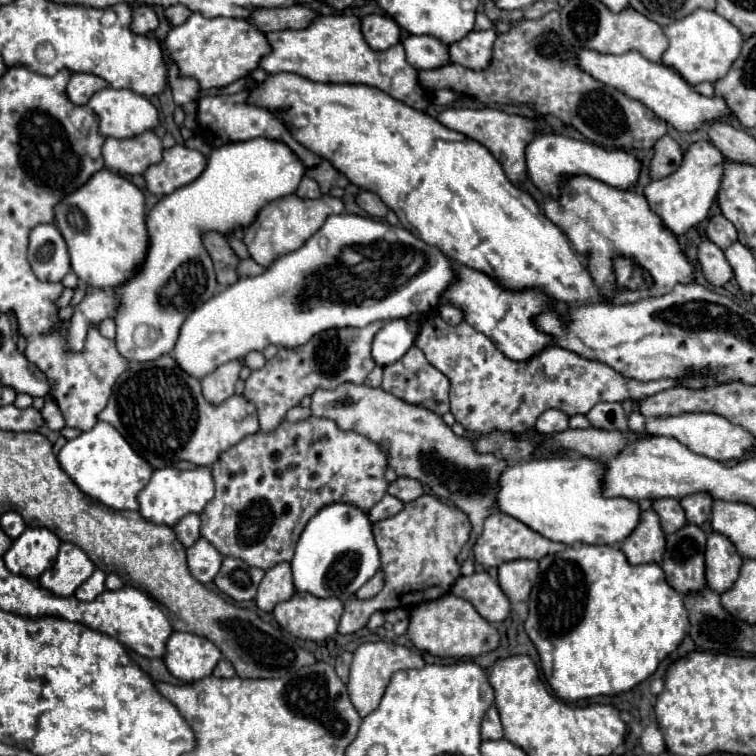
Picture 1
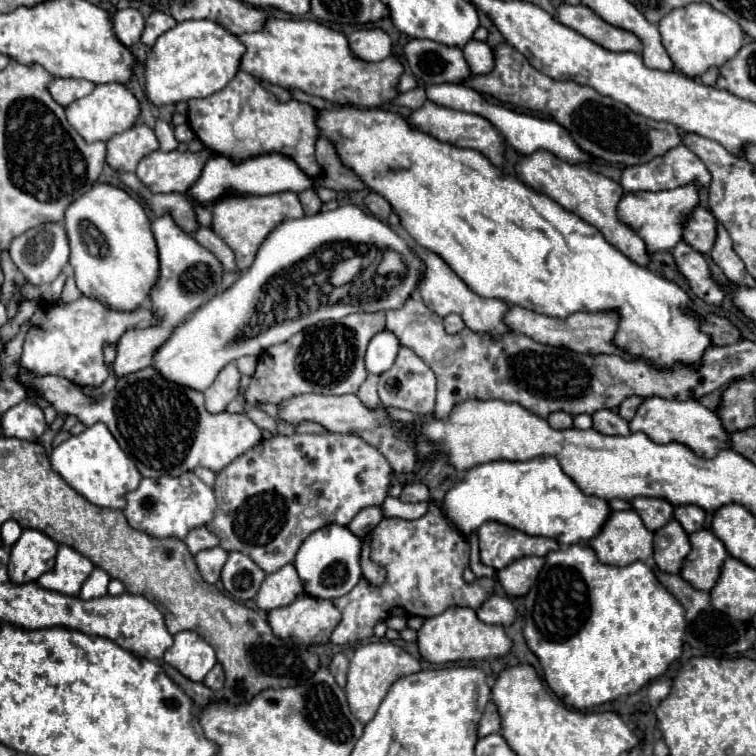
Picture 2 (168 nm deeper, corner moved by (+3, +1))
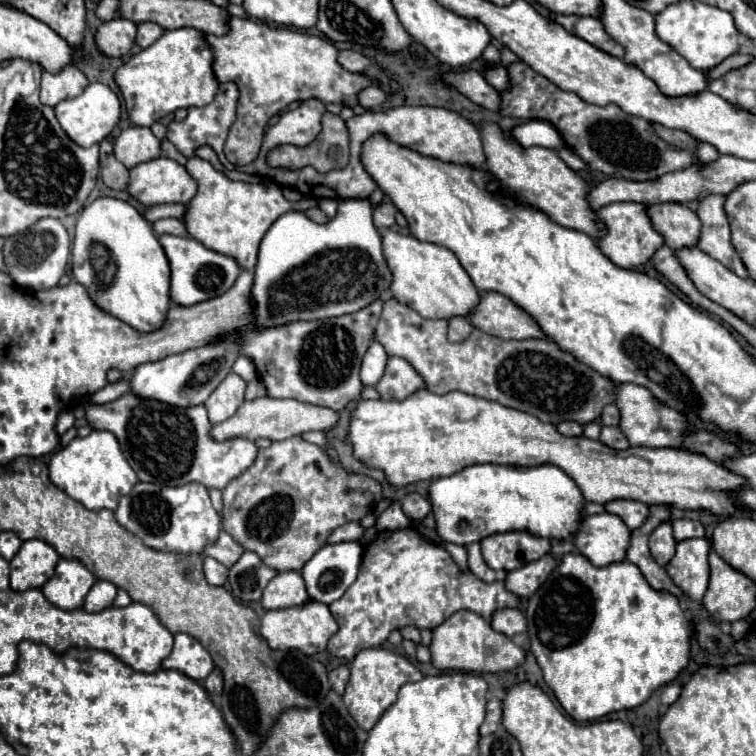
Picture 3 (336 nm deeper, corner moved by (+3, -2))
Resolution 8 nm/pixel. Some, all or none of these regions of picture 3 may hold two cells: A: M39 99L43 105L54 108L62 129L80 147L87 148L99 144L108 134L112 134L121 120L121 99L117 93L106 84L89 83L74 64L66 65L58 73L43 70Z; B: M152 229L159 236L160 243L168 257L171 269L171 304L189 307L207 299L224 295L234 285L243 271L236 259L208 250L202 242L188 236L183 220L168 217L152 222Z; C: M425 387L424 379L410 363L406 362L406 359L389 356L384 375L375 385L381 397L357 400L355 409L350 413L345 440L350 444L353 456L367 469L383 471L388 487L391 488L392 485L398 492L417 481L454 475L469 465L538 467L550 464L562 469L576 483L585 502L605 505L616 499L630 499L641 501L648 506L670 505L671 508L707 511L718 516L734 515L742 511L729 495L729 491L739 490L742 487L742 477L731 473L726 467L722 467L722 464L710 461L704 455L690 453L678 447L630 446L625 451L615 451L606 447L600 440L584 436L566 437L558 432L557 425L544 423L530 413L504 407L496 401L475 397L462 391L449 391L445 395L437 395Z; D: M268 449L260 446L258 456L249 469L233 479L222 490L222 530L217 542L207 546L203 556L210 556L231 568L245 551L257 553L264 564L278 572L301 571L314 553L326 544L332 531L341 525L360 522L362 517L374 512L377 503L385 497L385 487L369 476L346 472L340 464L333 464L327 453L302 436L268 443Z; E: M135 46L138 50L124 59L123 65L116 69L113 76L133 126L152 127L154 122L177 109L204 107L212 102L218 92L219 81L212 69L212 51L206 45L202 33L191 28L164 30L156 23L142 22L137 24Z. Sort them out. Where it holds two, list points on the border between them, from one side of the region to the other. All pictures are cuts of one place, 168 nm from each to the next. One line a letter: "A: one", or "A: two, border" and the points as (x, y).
A: two, border (89, 83), (79, 94), (70, 98), (63, 98), (53, 107)
B: two, border (159, 236), (166, 233), (189, 236)
C: two, border (424, 388), (419, 388), (400, 399), (384, 398), (381, 396)
D: two, border (222, 530), (225, 530), (245, 550)
E: two, border (164, 30), (155, 41), (138, 50)

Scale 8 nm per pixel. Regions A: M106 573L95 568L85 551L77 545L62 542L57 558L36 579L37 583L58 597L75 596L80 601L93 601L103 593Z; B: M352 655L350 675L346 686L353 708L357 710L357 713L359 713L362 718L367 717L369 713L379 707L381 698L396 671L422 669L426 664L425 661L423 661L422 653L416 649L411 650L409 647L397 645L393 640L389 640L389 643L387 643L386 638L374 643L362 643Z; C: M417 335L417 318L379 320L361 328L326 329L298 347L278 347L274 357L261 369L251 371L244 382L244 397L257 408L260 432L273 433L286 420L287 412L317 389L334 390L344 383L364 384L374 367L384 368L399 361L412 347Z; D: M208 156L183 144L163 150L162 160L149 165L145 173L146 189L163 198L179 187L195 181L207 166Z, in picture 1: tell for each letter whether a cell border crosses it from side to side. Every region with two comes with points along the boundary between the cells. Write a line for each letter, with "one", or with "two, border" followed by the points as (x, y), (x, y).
A: two, border (96, 568), (76, 589), (74, 595)
B: one
C: two, border (384, 322), (375, 333), (371, 342), (370, 357), (376, 365)
D: one

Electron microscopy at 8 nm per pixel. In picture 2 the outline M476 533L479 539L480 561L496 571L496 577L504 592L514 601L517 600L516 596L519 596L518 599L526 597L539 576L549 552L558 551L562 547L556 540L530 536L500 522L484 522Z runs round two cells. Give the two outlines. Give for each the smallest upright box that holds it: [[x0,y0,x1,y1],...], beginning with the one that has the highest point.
[[476,522,562,571],[496,556,545,601]]

